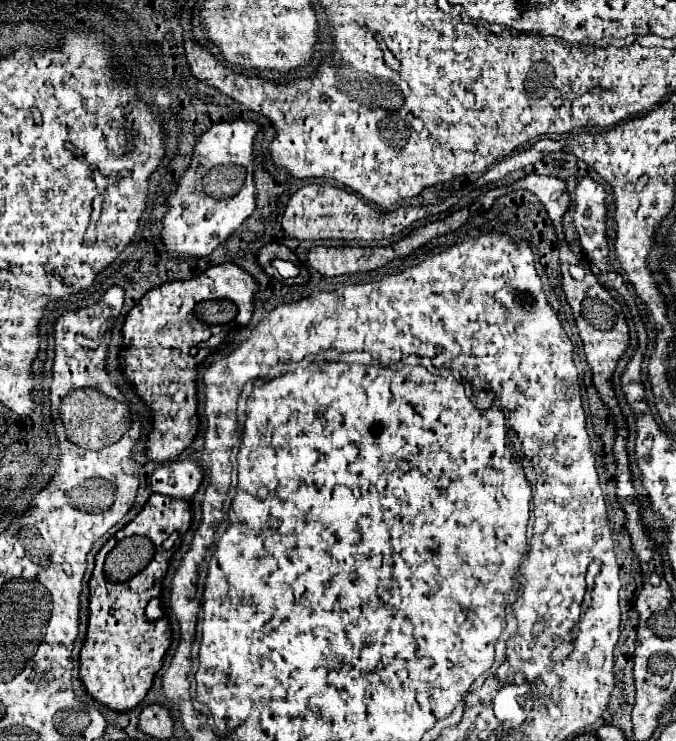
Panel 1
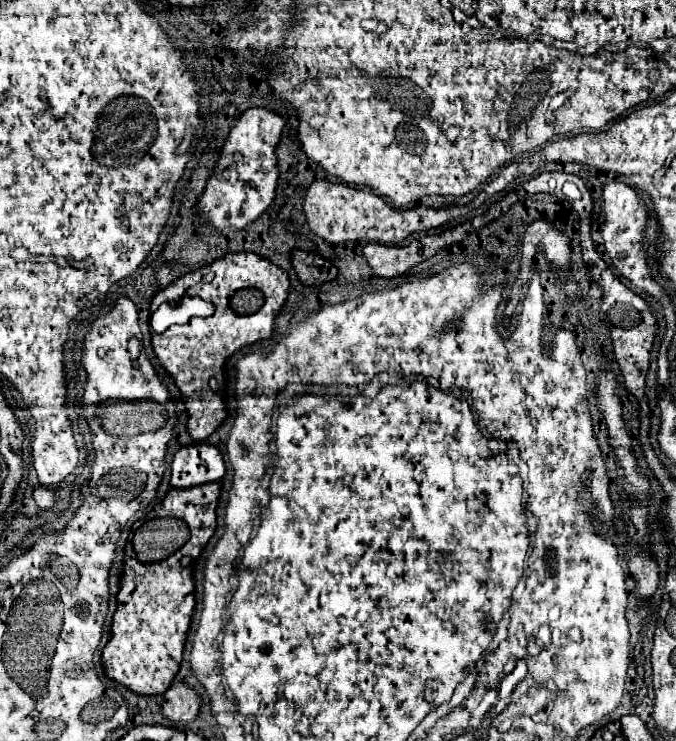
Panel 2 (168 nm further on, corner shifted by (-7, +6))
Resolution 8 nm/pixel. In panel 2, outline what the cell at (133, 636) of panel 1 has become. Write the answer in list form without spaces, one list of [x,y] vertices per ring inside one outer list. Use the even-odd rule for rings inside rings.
[[[199,530],[191,532],[183,550],[177,550],[171,558],[151,564],[143,564],[137,558],[125,558],[125,566],[119,576],[113,630],[107,646],[103,648],[103,666],[109,668],[111,680],[119,680],[119,684],[135,694],[163,694],[179,670],[191,612],[195,608],[191,578],[193,560],[209,538],[211,536],[203,536]]]

